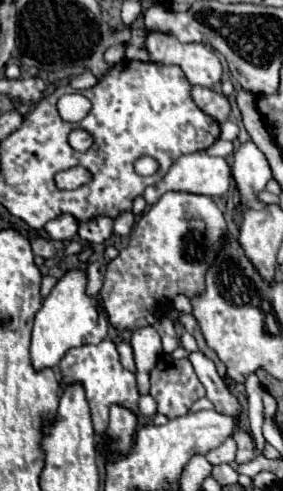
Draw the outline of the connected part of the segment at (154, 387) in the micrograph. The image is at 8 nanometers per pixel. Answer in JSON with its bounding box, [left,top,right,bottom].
[151,356,205,419]

